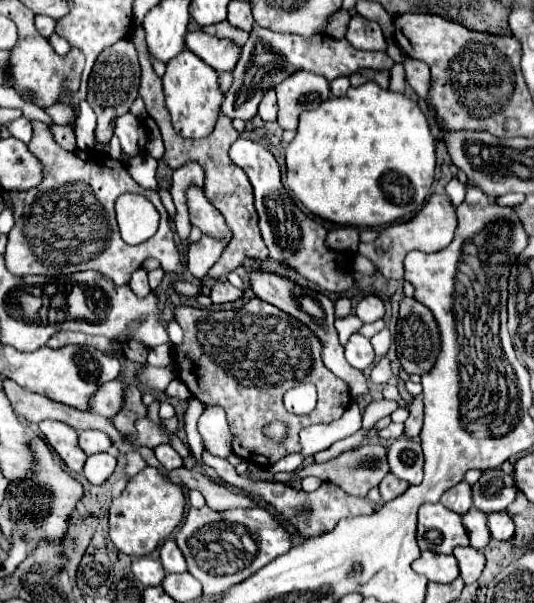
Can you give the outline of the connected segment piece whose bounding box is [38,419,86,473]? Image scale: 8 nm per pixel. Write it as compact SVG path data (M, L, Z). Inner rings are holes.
M42 421L40 425L42 435L46 437L46 441L52 445L52 449L62 457L62 461L68 465L68 469L80 473L84 463L86 463L86 455L84 451L78 447L78 431L72 429L66 423L60 421Z

